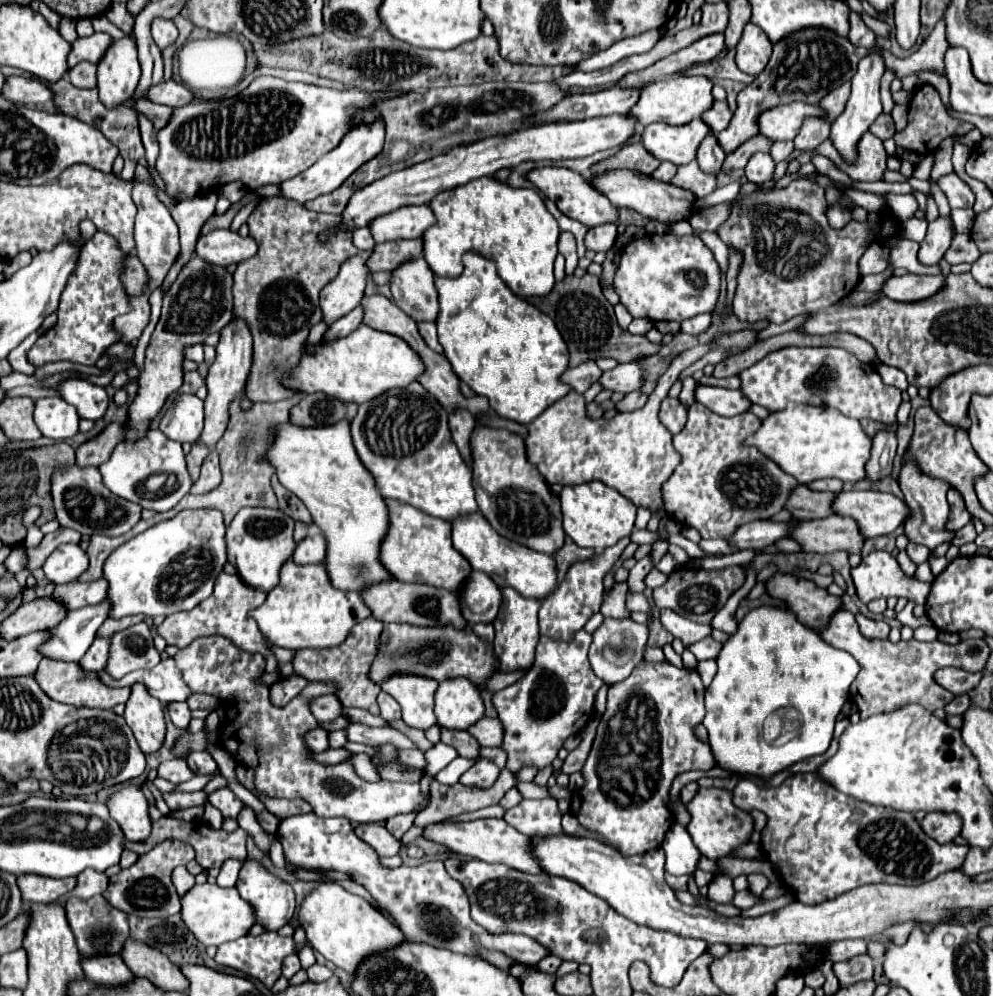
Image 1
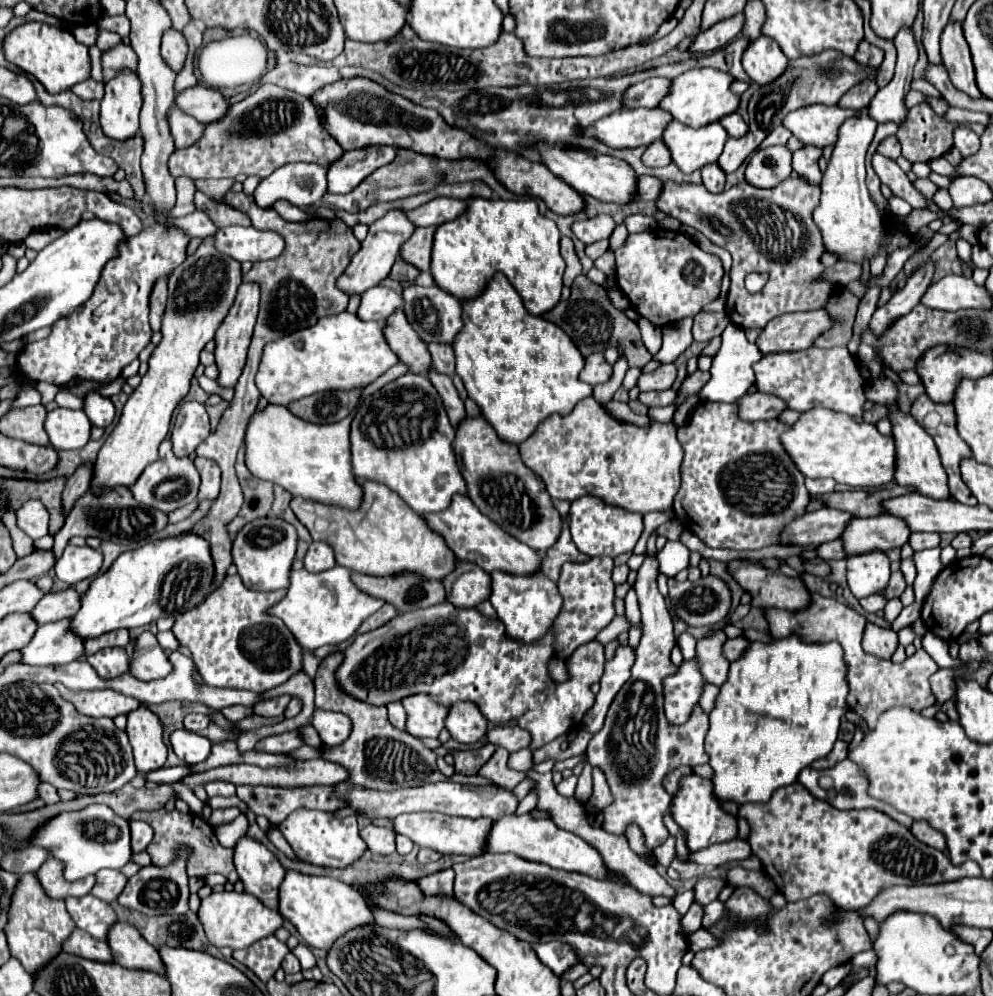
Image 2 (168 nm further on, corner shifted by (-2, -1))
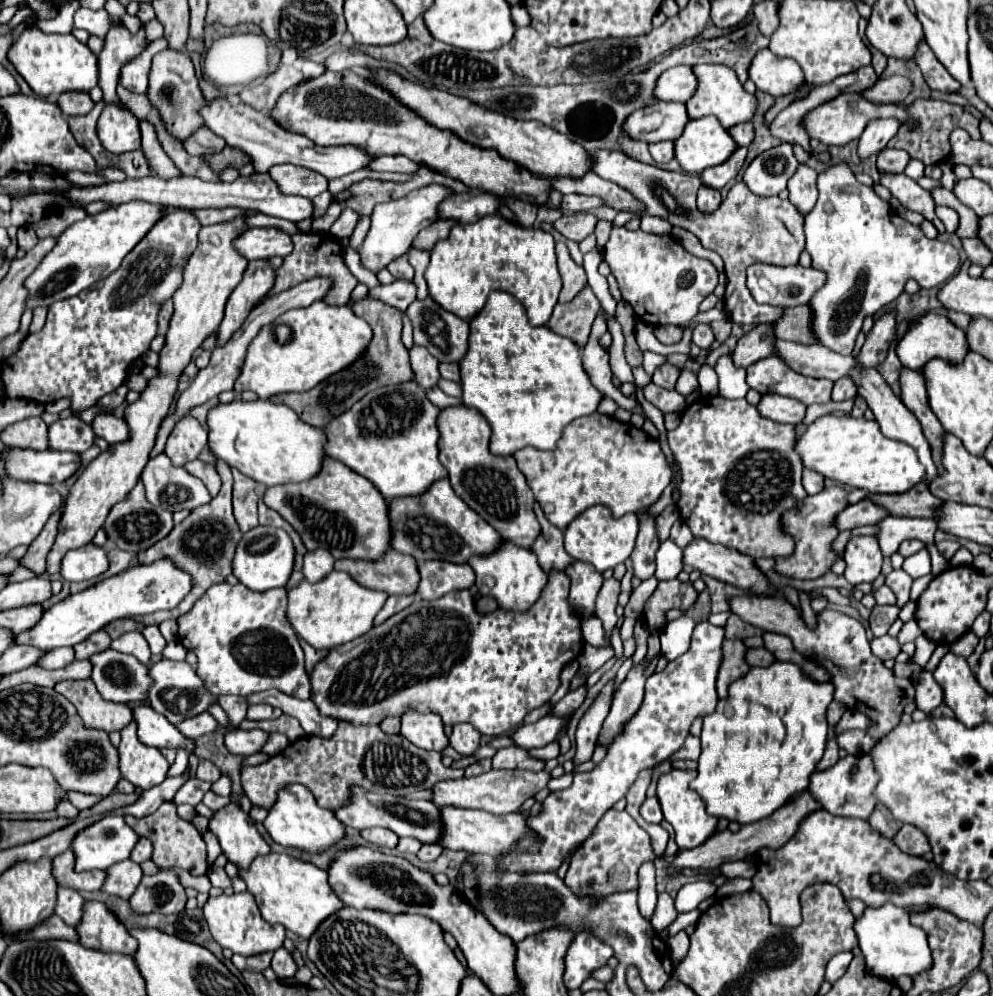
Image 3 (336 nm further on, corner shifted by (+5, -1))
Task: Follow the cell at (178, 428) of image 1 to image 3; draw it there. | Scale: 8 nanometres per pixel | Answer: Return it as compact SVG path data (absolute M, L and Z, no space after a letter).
M194 416L180 418L166 442L166 456L172 460L174 466L184 466L188 460L198 458L198 454L208 444L208 432L200 426Z

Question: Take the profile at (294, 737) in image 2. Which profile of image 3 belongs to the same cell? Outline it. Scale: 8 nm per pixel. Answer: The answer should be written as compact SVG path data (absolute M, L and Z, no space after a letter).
M232 730L226 732L226 746L232 754L250 756L262 750L262 746L268 742L270 734L264 730Z

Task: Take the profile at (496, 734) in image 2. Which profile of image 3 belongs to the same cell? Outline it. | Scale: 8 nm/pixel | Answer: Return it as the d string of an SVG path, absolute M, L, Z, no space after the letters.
M546 716L540 722L534 724L522 724L514 730L514 734L510 734L512 742L518 748L530 750L530 748L538 748L538 746L546 746L550 742L556 740L556 734L562 726L568 724L568 718L558 718L558 716Z

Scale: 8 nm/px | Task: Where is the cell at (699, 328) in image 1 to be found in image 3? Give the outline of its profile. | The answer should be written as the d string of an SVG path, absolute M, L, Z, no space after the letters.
M698 324L692 332L692 342L700 348L708 348L714 342L714 332L712 332L710 324Z

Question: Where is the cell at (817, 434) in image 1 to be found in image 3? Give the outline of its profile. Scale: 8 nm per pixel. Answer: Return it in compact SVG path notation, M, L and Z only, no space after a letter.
M820 416L814 420L802 436L798 436L794 450L802 458L804 468L810 468L818 474L824 474L830 480L848 484L852 488L862 488L868 494L900 494L910 490L910 486L918 484L924 474L924 466L918 462L916 452L910 446L904 446L898 440L890 440L880 432L878 422L866 420L866 418L854 418L854 416Z

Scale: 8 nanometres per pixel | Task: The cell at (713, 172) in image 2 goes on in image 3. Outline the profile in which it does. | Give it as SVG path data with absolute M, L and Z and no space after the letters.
M700 186L698 190L698 206L700 210L716 210L720 206L720 192L714 190L712 186Z

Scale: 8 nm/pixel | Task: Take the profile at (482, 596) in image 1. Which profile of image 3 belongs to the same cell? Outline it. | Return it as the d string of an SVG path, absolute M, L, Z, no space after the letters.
M442 560L418 562L420 586L418 594L422 600L436 600L452 590L468 590L474 586L474 570L468 564L452 564Z

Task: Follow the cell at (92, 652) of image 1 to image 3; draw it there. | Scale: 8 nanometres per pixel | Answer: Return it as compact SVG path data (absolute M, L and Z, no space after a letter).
M108 648L90 656L90 662L92 680L102 698L124 704L146 698L146 690L150 686L150 678L146 678L148 668L134 656Z

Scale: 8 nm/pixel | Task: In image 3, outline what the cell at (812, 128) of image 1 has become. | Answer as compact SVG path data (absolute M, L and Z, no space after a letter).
M800 164L794 172L794 176L788 180L788 192L790 192L790 202L798 206L802 214L808 214L810 208L814 208L814 202L818 198L816 190L816 170Z

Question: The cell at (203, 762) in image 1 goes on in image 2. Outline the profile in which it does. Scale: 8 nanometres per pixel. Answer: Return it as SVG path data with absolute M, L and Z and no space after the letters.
M187 730L171 732L169 742L173 746L173 752L187 764L203 762L211 752L211 742L205 736Z

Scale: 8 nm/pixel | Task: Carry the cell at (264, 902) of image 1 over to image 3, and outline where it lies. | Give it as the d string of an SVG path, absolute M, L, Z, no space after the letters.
M232 802L214 814L210 830L218 836L228 862L242 870L246 870L254 858L270 854L270 846L258 834L252 818Z

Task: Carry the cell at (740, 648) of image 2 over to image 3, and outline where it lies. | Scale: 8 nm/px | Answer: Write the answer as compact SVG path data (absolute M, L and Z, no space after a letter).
M748 648L744 660L748 666L768 666L774 662L774 656L766 648Z

